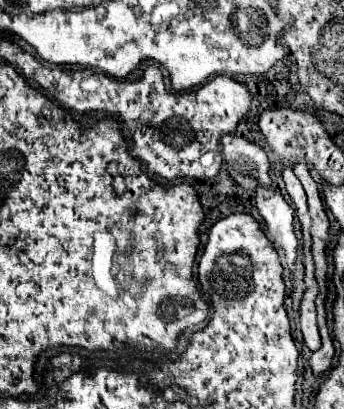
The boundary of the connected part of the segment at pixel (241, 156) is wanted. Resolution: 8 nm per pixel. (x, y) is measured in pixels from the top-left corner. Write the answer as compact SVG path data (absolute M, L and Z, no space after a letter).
M234 134L222 138L222 156L228 164L228 174L246 190L256 190L258 186L270 188L272 180L268 174L266 152Z

